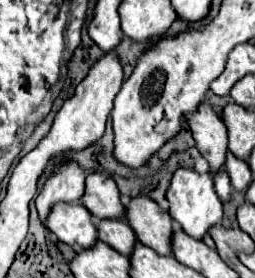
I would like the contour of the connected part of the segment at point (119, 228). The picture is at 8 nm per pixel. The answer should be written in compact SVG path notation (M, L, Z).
M101 220L97 222L99 240L121 252L123 256L131 256L133 248L137 244L137 234L127 222L115 222L115 220Z

